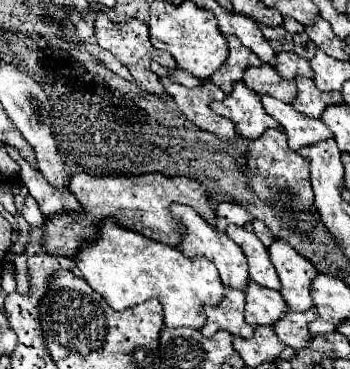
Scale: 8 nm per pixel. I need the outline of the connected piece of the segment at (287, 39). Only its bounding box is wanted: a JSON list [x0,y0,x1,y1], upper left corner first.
[259,24,293,52]

